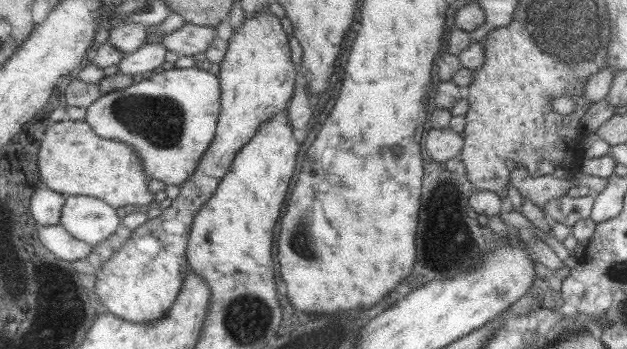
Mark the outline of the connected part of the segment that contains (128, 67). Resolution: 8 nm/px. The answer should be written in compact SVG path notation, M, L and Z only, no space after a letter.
M146 43L132 54L125 57L118 64L118 72L133 77L137 74L153 75L153 71L166 62L167 48L163 43Z

